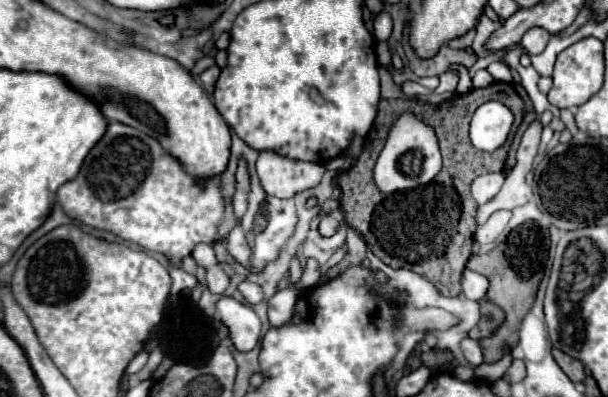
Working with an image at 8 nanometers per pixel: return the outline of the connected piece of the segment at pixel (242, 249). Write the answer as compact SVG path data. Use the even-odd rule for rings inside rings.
M241 223L235 225L227 239L225 239L225 245L227 245L227 251L233 259L237 259L241 265L249 265L249 247L247 247L247 241L245 241L245 235L243 235L243 229L241 229Z

